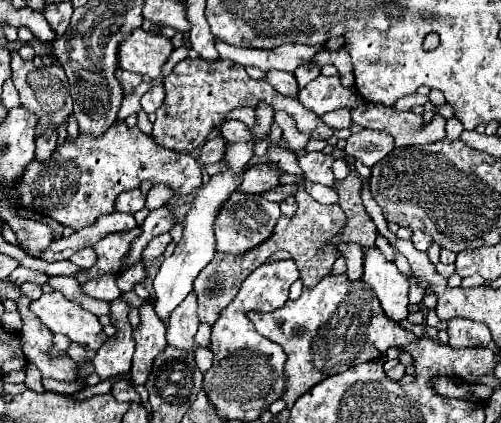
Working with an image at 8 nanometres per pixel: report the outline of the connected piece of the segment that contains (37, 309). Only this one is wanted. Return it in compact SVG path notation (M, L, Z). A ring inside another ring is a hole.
M59 291L43 293L29 309L49 327L51 333L63 333L71 343L77 343L87 351L97 351L107 341L99 319L79 303L65 299Z

